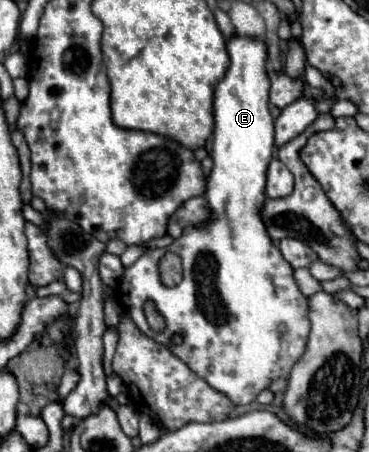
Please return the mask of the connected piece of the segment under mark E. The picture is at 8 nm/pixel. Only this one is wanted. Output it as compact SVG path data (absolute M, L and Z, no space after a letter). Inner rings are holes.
M235 33L225 41L229 53L229 67L223 79L215 85L213 95L213 171L207 179L205 199L211 209L213 221L205 227L189 227L175 239L169 251L177 253L183 261L181 283L167 287L159 277L159 259L167 253L157 249L147 249L131 267L125 269L119 293L125 313L135 321L139 331L157 343L169 345L169 349L187 363L199 377L203 377L213 389L225 393L235 405L245 405L255 401L255 397L269 387L277 377L289 377L291 367L305 351L309 321L307 321L307 299L299 293L291 265L281 257L279 249L271 243L263 221L259 219L261 203L265 201L265 171L273 155L273 117L269 113L269 77L267 77L267 45L257 37L247 37ZM153 299L157 309L167 321L163 333L151 331L147 325L143 303ZM183 335L183 343L173 345L171 337Z

